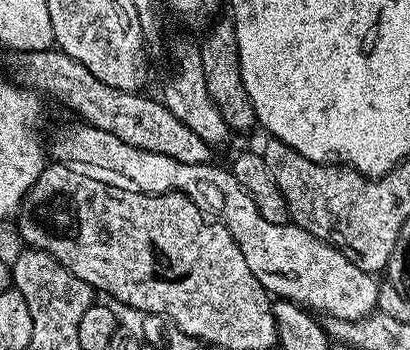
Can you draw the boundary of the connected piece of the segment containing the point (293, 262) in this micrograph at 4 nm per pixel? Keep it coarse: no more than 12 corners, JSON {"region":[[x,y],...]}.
{"region":[[93,125],[53,162],[180,193],[228,228],[269,294],[357,321],[380,285],[343,249],[262,219],[231,168],[178,163]]}

